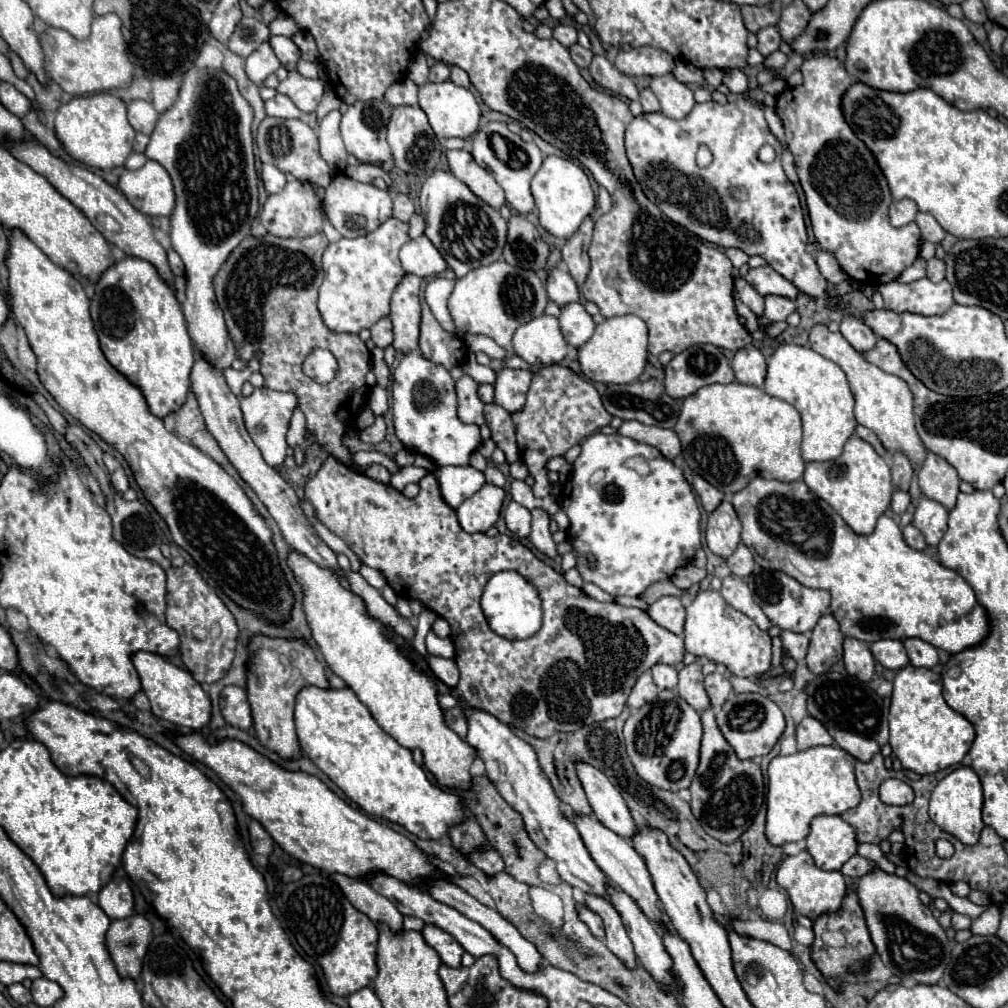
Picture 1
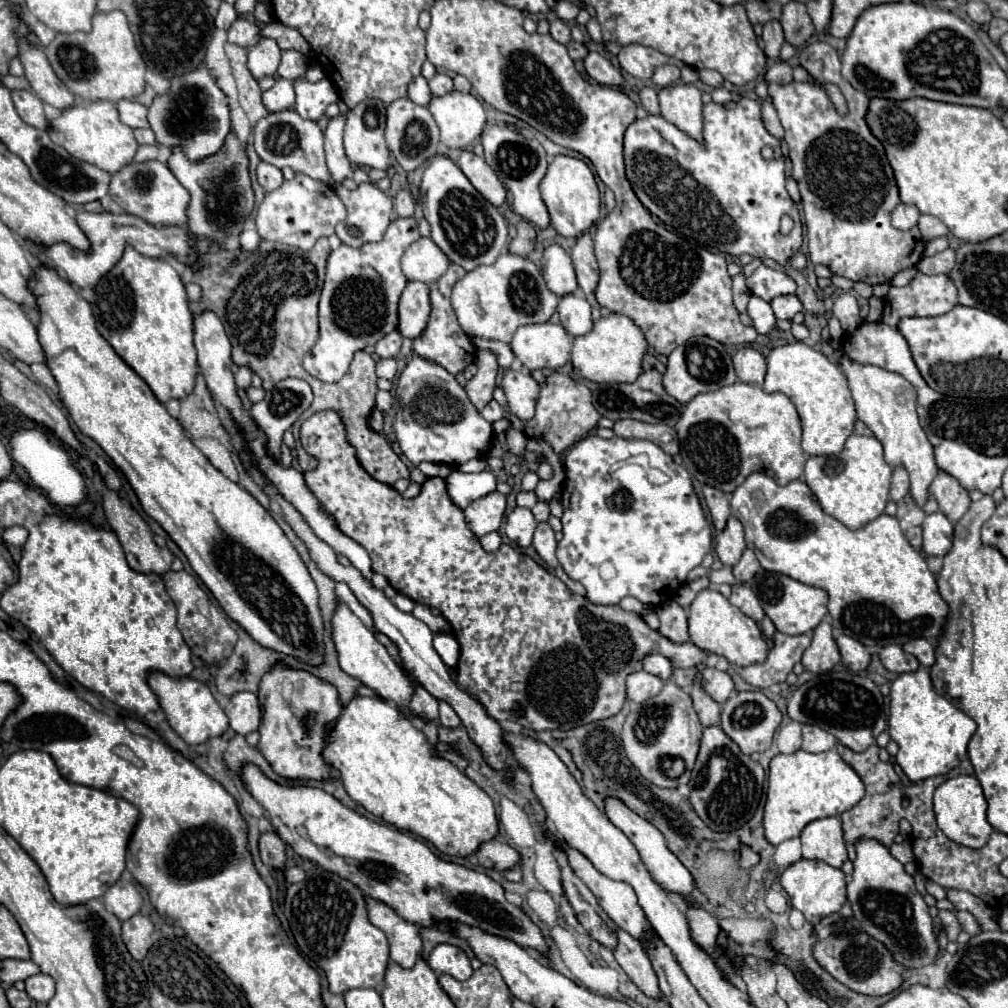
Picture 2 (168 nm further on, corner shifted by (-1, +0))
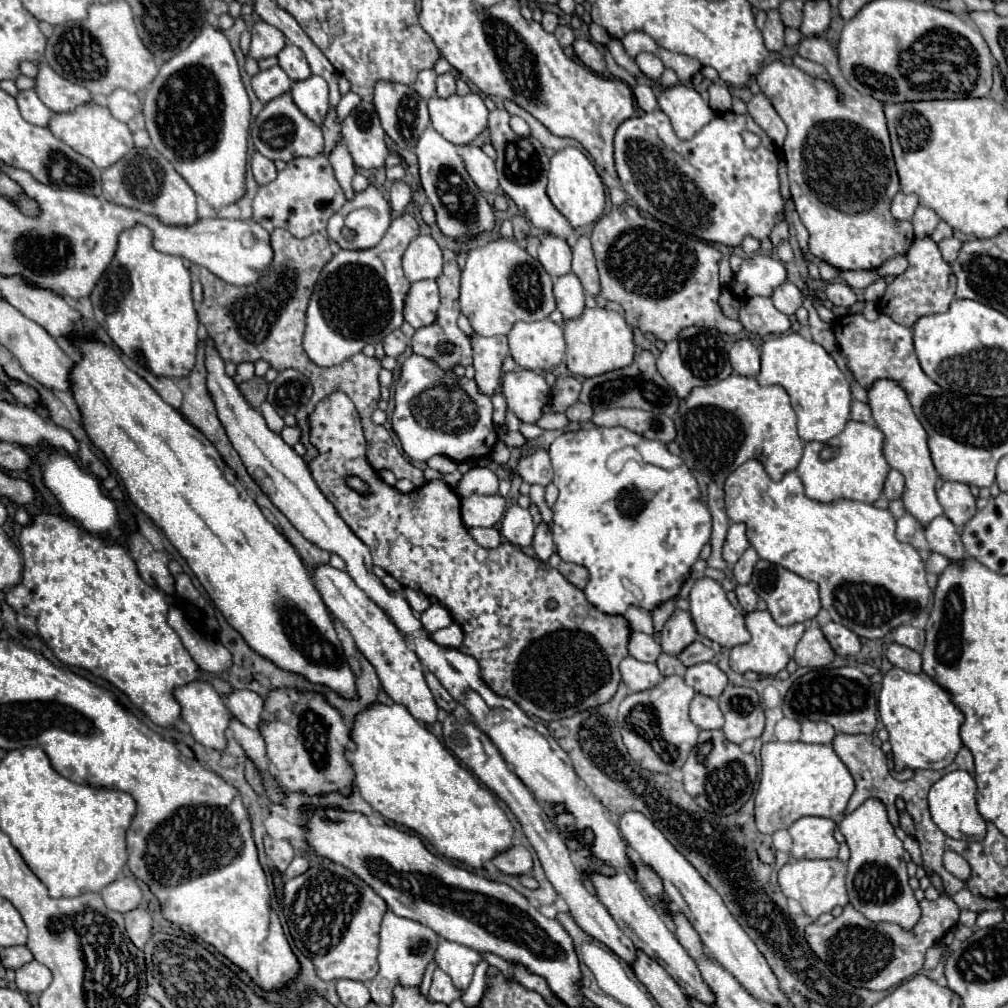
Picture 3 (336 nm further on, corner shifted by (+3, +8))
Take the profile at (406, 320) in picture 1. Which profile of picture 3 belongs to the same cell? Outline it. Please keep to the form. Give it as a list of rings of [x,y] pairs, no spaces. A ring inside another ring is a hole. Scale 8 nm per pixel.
[[[428,280],[422,282],[414,282],[410,286],[410,292],[406,296],[406,304],[404,304],[404,318],[408,324],[412,324],[414,328],[422,328],[422,326],[430,326],[430,322],[434,322],[436,312],[438,312],[438,288],[430,286]]]

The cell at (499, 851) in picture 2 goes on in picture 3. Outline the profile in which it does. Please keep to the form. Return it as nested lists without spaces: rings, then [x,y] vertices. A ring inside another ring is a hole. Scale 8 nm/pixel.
[[[512,846],[508,852],[498,854],[494,860],[494,866],[508,876],[524,876],[532,872],[532,856],[524,846]]]

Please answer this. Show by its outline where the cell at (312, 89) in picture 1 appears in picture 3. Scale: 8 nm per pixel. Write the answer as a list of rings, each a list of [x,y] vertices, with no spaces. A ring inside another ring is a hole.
[[[310,76],[302,82],[296,82],[292,88],[292,98],[302,114],[306,114],[312,122],[318,122],[318,126],[324,122],[330,104],[328,84],[322,76]]]

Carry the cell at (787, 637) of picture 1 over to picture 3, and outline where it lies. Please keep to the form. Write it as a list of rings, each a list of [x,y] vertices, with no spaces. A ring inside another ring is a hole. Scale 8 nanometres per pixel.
[[[756,610],[746,614],[746,628],[750,632],[750,642],[734,646],[730,650],[730,668],[738,674],[744,674],[748,670],[756,672],[756,674],[768,674],[768,676],[776,676],[780,670],[786,668],[786,664],[792,660],[794,656],[794,648],[798,644],[798,640],[804,634],[804,624],[792,624],[792,626],[780,626],[772,620],[770,612],[764,610]]]

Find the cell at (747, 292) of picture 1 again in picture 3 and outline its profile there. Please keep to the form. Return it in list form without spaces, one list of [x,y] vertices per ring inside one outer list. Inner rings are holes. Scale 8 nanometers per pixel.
[[[748,298],[742,302],[738,312],[738,320],[744,330],[766,336],[766,334],[784,334],[790,328],[790,320],[786,314],[778,312],[770,298]]]

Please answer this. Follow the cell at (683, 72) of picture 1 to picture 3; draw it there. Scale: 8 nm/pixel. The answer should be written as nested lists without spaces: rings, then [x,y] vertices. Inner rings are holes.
[[[642,52],[642,54],[636,56],[636,62],[638,62],[640,70],[642,70],[648,78],[652,78],[652,80],[658,80],[660,74],[664,72],[664,64],[662,64],[662,60],[660,60],[658,56],[654,56],[654,54]]]

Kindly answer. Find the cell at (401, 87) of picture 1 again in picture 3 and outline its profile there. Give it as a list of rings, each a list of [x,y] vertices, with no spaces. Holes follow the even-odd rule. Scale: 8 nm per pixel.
[[[422,70],[418,74],[418,80],[414,82],[414,90],[422,96],[422,98],[430,98],[436,92],[436,72],[434,70]]]

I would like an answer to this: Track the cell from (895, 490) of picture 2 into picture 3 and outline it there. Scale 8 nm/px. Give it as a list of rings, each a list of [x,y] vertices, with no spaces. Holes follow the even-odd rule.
[[[890,470],[884,484],[884,496],[888,500],[896,500],[902,496],[902,490],[904,490],[904,476],[898,470]]]

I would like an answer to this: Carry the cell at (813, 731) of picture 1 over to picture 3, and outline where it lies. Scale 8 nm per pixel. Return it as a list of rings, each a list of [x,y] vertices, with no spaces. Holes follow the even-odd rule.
[[[804,722],[802,724],[802,742],[810,744],[832,744],[836,730],[828,722]]]

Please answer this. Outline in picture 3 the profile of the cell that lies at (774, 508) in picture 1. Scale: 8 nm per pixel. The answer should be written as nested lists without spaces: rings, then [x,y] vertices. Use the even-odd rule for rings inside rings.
[[[748,460],[744,462],[742,466],[738,466],[724,482],[724,500],[726,500],[726,512],[730,516],[730,520],[734,522],[744,522],[746,524],[746,536],[750,540],[750,544],[754,546],[754,550],[758,552],[760,558],[772,562],[772,564],[778,564],[778,566],[784,566],[788,568],[790,572],[806,578],[806,580],[814,580],[818,586],[820,586],[820,600],[822,600],[822,608],[828,610],[828,614],[832,616],[834,622],[850,628],[852,632],[856,632],[858,636],[864,636],[864,638],[882,638],[890,632],[890,626],[892,628],[898,628],[900,624],[910,624],[918,612],[926,610],[926,604],[928,604],[928,596],[930,596],[930,588],[926,584],[926,570],[924,570],[924,562],[920,558],[920,554],[910,546],[910,544],[902,544],[896,540],[894,536],[894,516],[888,512],[888,510],[880,510],[872,504],[866,504],[866,502],[856,502],[856,500],[836,500],[836,502],[828,502],[828,504],[822,504],[822,502],[816,502],[816,500],[810,500],[806,494],[804,494],[804,486],[798,478],[796,472],[788,472],[780,482],[774,482],[764,466],[758,462],[758,460]]]

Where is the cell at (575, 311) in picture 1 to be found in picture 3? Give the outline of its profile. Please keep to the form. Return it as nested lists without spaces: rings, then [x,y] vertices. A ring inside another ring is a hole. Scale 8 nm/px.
[[[574,272],[564,274],[562,278],[554,280],[554,296],[558,310],[566,318],[578,318],[584,310],[584,290]]]

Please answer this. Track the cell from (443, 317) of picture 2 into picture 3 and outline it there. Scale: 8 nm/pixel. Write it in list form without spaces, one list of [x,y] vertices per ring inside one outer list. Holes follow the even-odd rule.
[[[444,250],[444,270],[436,278],[436,284],[440,288],[440,308],[438,308],[438,318],[434,324],[418,328],[414,338],[412,338],[412,350],[414,354],[420,354],[432,362],[436,362],[442,370],[450,372],[454,366],[468,366],[472,364],[472,342],[470,336],[466,336],[456,320],[460,316],[460,306],[458,306],[458,286],[460,286],[460,270],[456,264],[456,254],[452,250]]]

